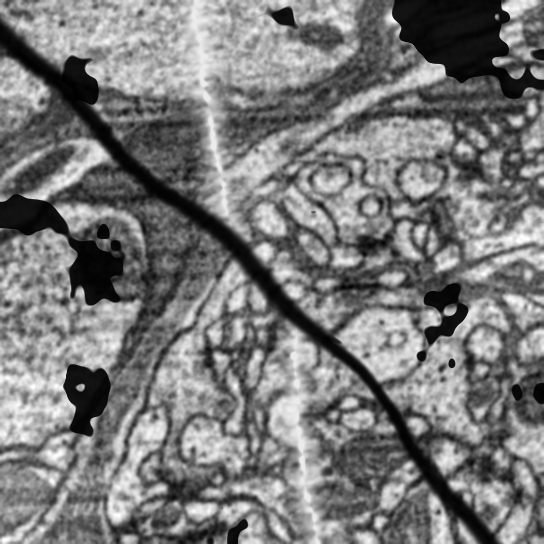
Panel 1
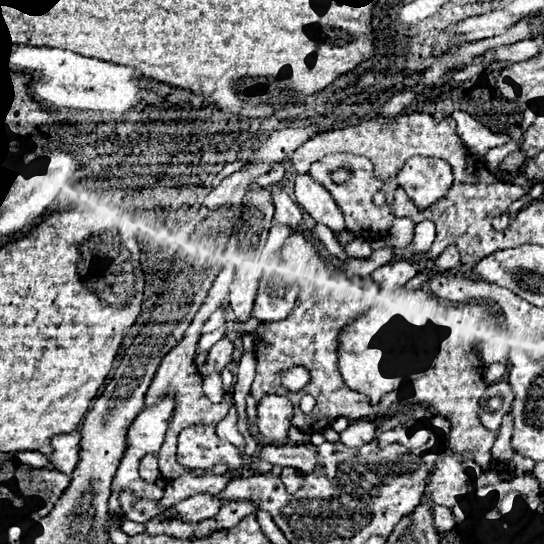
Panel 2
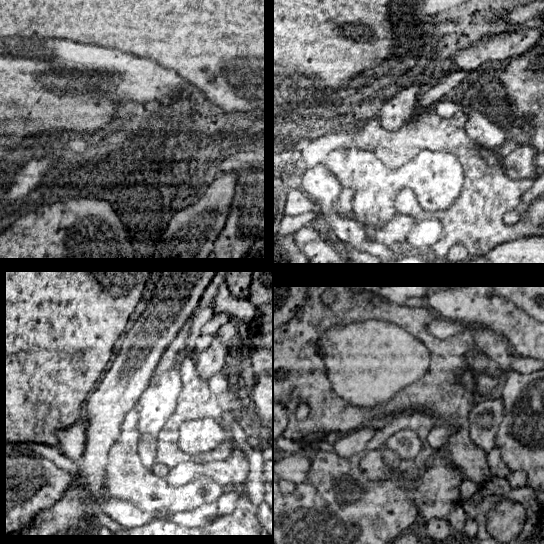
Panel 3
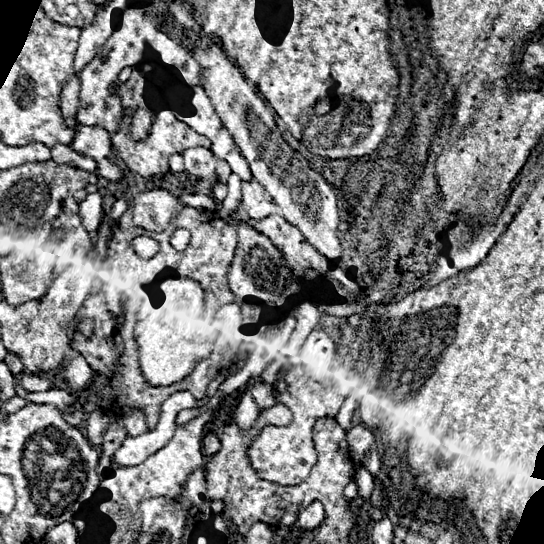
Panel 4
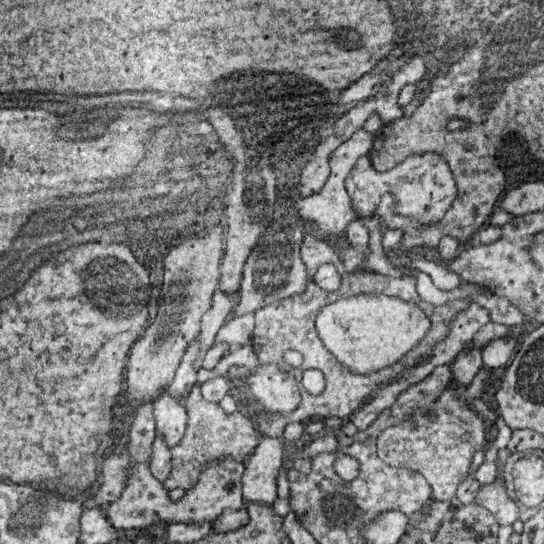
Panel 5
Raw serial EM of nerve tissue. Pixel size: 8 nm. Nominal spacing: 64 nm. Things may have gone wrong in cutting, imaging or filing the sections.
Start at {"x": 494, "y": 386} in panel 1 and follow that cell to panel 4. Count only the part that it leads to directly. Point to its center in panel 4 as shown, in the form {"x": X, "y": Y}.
{"x": 70, "y": 408}

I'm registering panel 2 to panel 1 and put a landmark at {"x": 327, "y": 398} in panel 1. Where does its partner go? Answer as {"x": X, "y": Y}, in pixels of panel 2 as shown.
{"x": 324, "y": 416}

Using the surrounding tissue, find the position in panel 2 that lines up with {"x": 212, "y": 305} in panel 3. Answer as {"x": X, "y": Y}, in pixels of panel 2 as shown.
{"x": 212, "y": 316}

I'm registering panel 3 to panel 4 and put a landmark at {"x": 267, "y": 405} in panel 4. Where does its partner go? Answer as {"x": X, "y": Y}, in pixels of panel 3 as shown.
{"x": 397, "y": 221}

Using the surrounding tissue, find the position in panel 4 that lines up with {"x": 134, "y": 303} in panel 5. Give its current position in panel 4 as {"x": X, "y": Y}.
{"x": 309, "y": 134}

